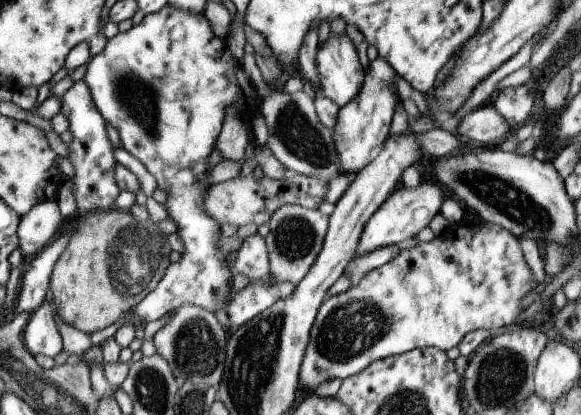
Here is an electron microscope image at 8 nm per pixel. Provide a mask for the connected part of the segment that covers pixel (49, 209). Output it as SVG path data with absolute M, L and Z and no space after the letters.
M56 200L36 204L21 217L17 236L25 263L43 252L43 248L57 235L63 220Z

